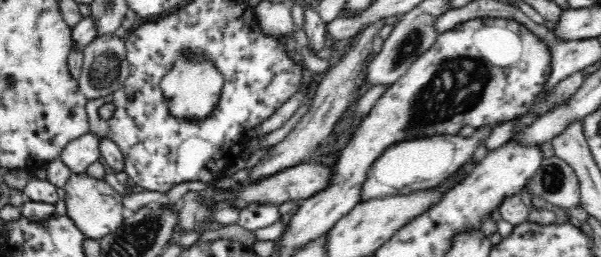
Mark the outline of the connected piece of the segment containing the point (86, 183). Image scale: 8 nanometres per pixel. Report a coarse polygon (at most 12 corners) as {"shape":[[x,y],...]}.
{"shape":[[71,174],[66,215],[89,239],[115,231],[126,211],[106,179]]}

